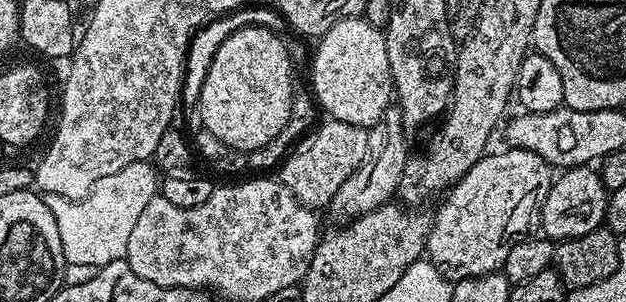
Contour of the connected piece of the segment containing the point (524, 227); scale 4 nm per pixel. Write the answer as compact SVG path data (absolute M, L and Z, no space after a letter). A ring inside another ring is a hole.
M504 147L501 153L489 152L447 190L444 206L435 210L427 260L453 283L497 272L510 255L510 247L537 228L540 202L546 199L553 180L553 166L534 151Z

